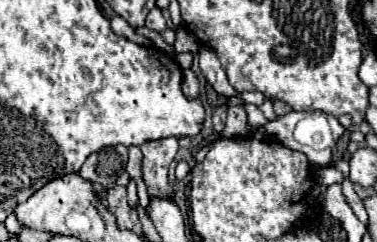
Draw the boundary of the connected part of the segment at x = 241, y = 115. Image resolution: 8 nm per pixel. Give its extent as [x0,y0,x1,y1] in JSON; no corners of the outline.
[222,95,246,137]

